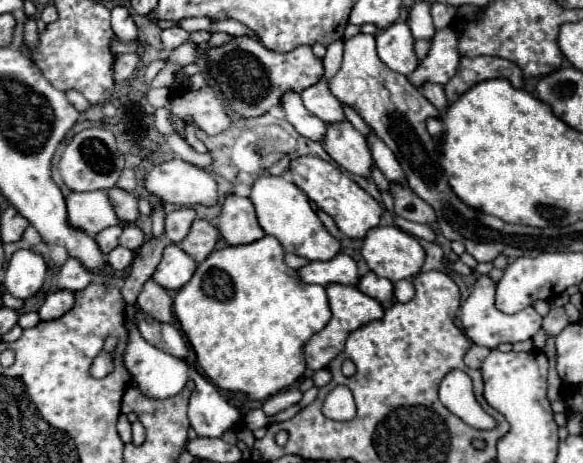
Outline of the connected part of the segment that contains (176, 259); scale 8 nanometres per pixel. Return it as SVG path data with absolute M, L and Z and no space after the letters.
M170 244L164 248L162 262L152 278L166 290L180 290L192 278L194 270L196 262L178 244Z

